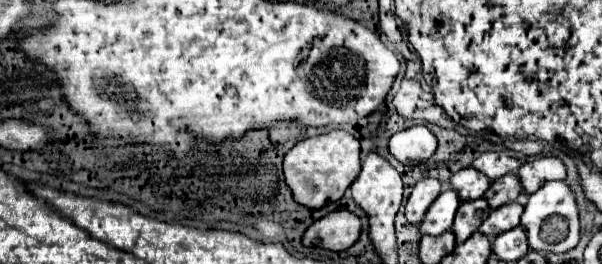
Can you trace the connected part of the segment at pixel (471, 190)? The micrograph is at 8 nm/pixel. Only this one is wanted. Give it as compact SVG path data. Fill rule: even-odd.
M468 167L468 169L460 169L450 177L450 189L456 189L460 201L472 201L472 199L480 199L486 189L490 187L490 179L484 177L480 171Z

